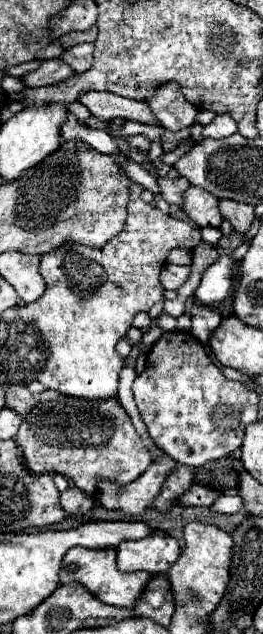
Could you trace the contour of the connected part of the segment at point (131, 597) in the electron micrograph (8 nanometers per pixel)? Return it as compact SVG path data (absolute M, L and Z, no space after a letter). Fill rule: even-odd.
M70 548L60 564L60 584L78 582L86 586L96 598L110 606L134 606L140 598L140 592L144 590L146 582L152 578L148 572L130 572L122 574L116 570L116 550L104 548L104 550L90 550L90 548Z

